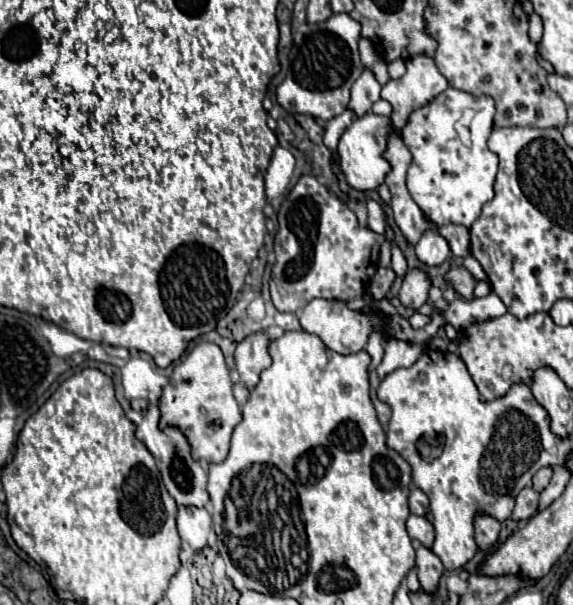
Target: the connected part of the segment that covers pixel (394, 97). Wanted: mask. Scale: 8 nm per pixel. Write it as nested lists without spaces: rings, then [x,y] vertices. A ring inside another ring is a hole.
[[[417,55],[409,59],[407,73],[399,79],[389,79],[389,83],[381,89],[381,99],[393,105],[393,127],[401,129],[401,123],[405,123],[409,111],[415,111],[421,103],[427,103],[433,95],[439,95],[447,87],[449,83],[445,83],[445,77],[437,71],[431,57]]]

